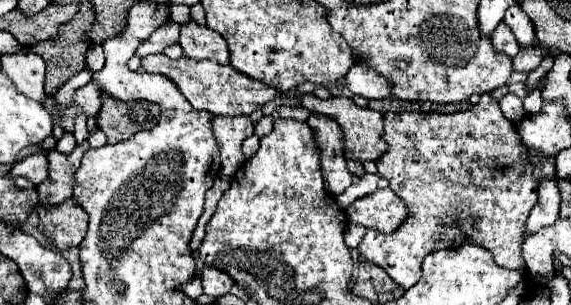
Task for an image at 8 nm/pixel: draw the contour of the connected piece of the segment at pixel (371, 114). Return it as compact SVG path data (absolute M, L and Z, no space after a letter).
M312 93L302 95L302 105L306 109L310 109L312 113L324 113L328 117L334 117L338 121L338 125L344 131L344 139L346 139L346 157L358 159L358 161L372 161L378 155L382 155L388 147L386 143L380 139L382 135L382 115L378 111L372 111L370 107L358 107L352 99L348 97L330 97L330 99L320 99Z

